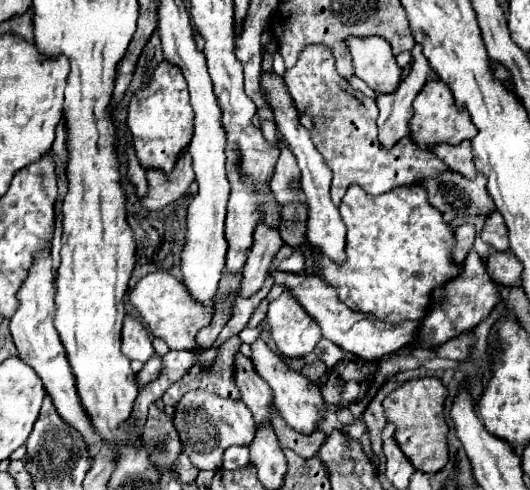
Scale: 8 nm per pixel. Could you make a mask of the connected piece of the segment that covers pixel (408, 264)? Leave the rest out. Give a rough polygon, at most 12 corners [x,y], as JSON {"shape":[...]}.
{"shape":[[422,186],[348,188],[348,260],[312,250],[348,308],[422,320],[460,274]]}

